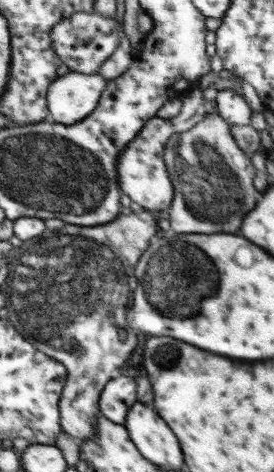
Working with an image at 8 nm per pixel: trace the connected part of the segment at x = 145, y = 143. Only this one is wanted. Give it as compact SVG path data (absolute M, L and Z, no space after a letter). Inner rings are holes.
M197 88L191 93L186 93L182 108L175 117L167 119L154 115L147 120L143 128L143 137L139 137L139 141L135 141L135 145L131 145L131 149L123 153L123 165L119 165L119 173L123 173L123 193L145 210L156 213L167 210L173 203L171 199L174 199L175 185L165 162L165 147L172 136L186 132L206 119L211 108L207 103L207 88Z

